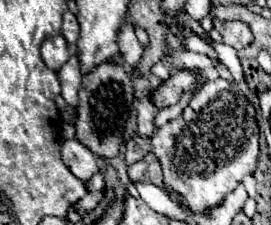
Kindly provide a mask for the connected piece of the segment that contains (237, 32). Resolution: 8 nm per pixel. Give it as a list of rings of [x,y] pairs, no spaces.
[[[214,19],[214,27],[222,33],[224,43],[232,45],[234,49],[246,47],[248,43],[254,41],[250,29],[248,29],[244,23],[238,23],[238,21],[236,21],[236,23],[226,23],[226,25],[222,25],[218,19]]]

